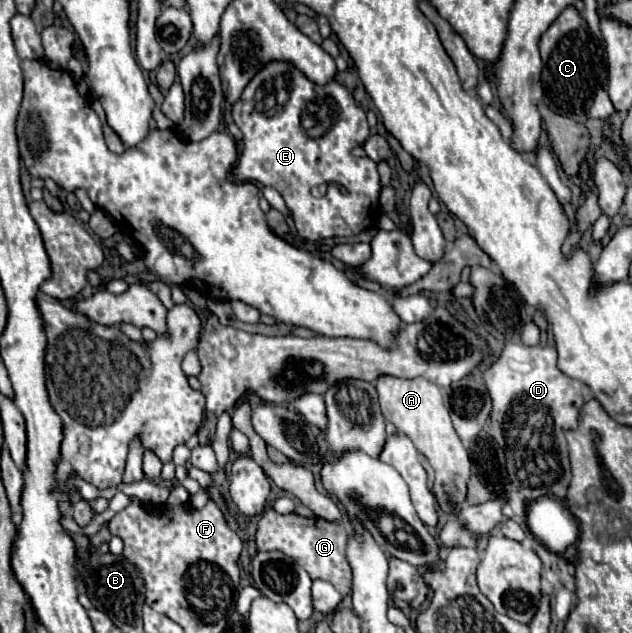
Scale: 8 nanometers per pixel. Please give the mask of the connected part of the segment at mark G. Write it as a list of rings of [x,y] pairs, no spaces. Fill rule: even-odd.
[[[269,509],[259,521],[255,541],[259,551],[281,551],[293,557],[309,573],[311,579],[329,581],[341,595],[349,595],[352,571],[346,559],[346,548],[350,530],[350,523],[345,519],[329,523],[317,517],[299,517],[295,513],[279,515]]]

